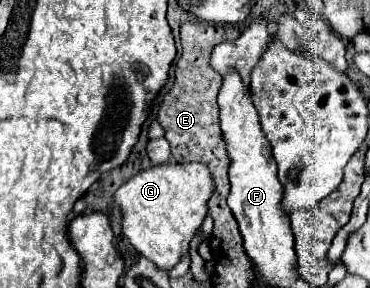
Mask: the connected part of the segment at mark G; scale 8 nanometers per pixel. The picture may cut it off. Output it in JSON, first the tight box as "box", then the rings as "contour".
{"box":[114,162,212,270],"contour":[[[166,162],[166,164],[158,164],[152,168],[140,170],[130,180],[126,180],[126,184],[122,184],[114,192],[114,202],[120,206],[120,212],[122,212],[122,232],[130,240],[130,244],[136,248],[136,252],[150,258],[158,268],[170,270],[172,266],[176,266],[180,262],[180,256],[184,252],[188,252],[192,236],[202,226],[204,216],[208,214],[206,202],[210,196],[212,196],[212,178],[204,164]]]}

